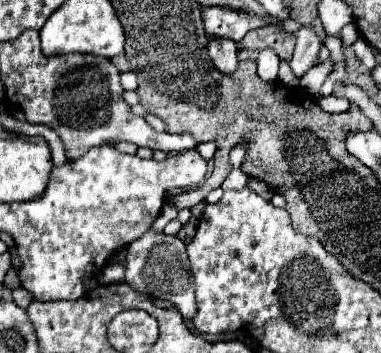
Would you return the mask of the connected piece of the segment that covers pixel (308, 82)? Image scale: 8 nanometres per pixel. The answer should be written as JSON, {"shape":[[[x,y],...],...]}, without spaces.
{"shape":[[[328,59],[322,64],[313,66],[301,79],[300,87],[314,95],[319,91],[328,73],[333,69],[332,59]]]}

